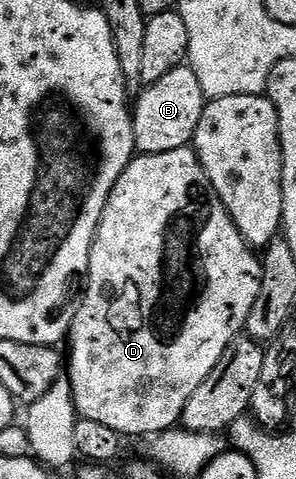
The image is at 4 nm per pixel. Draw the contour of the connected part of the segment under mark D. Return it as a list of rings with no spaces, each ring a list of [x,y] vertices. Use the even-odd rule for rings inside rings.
[[[195,147],[179,148],[153,156],[140,154],[133,158],[126,166],[126,170],[122,170],[106,202],[106,210],[102,210],[100,225],[90,250],[88,282],[72,329],[66,337],[67,343],[72,343],[68,356],[66,352],[66,379],[72,383],[72,397],[76,403],[77,413],[90,422],[103,422],[104,425],[110,426],[110,430],[120,433],[124,438],[128,436],[155,438],[161,432],[175,429],[180,424],[180,415],[184,413],[186,402],[190,402],[194,390],[198,390],[198,386],[206,382],[210,370],[218,366],[230,342],[245,331],[250,306],[254,306],[254,298],[258,298],[263,273],[264,265],[261,257],[244,241],[224,204],[216,196],[216,191],[210,186],[200,165],[200,159],[196,156]]]

